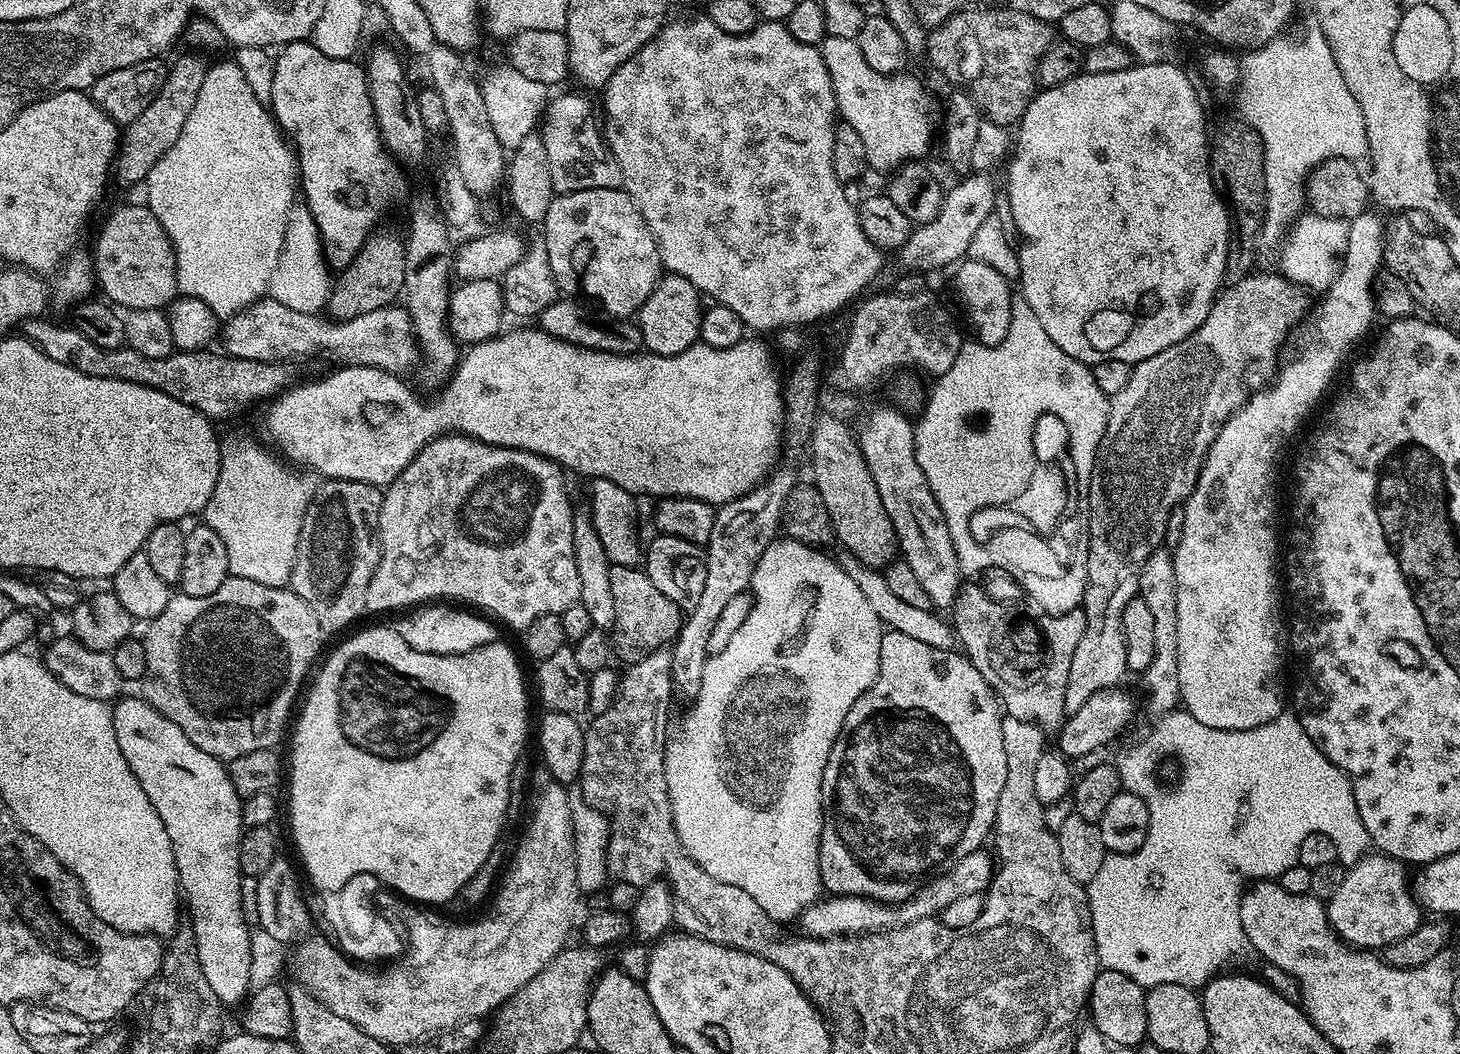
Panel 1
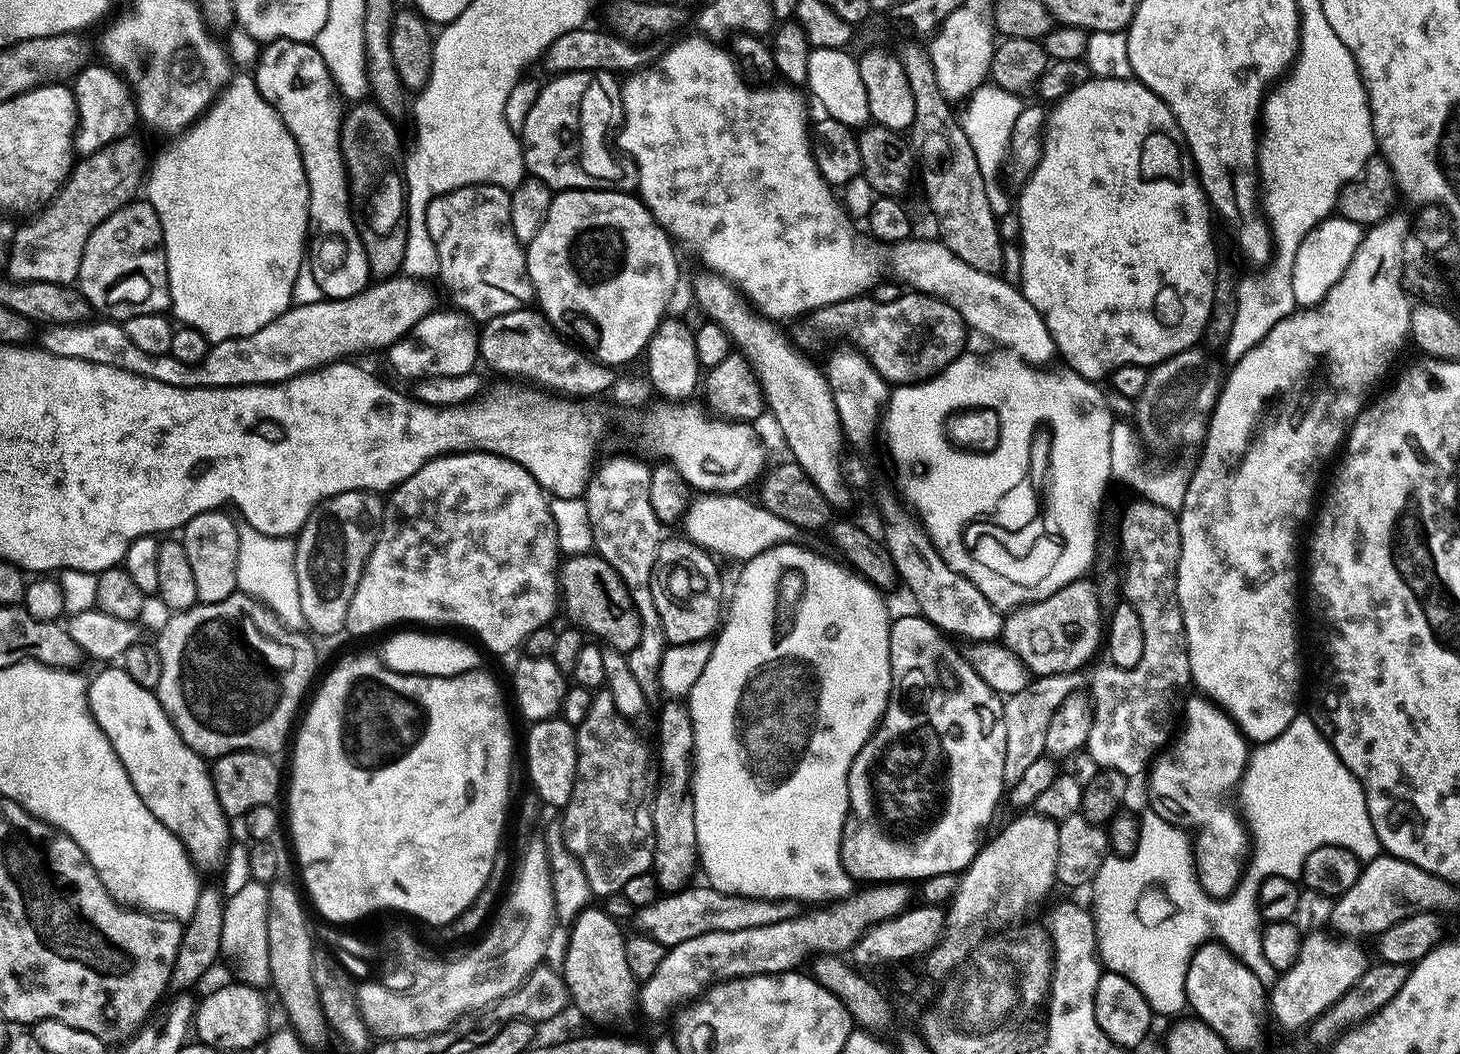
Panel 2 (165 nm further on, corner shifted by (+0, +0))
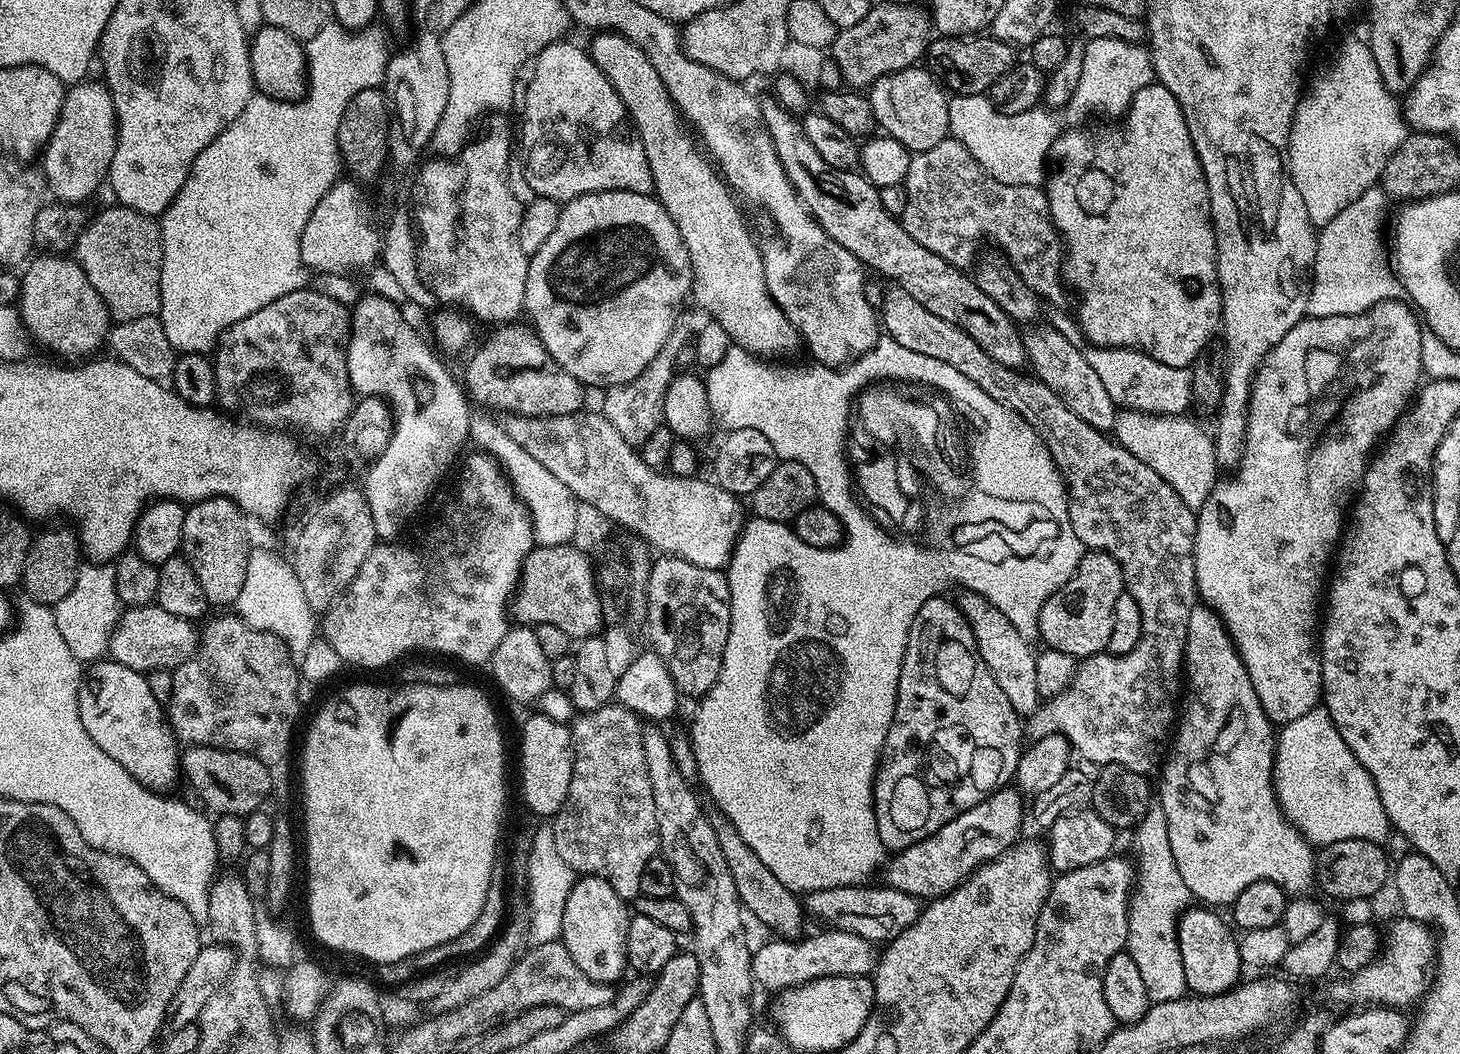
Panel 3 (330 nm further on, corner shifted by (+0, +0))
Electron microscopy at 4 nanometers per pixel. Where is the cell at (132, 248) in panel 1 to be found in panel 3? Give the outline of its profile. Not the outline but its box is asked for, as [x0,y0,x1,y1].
[74,207,164,321]

